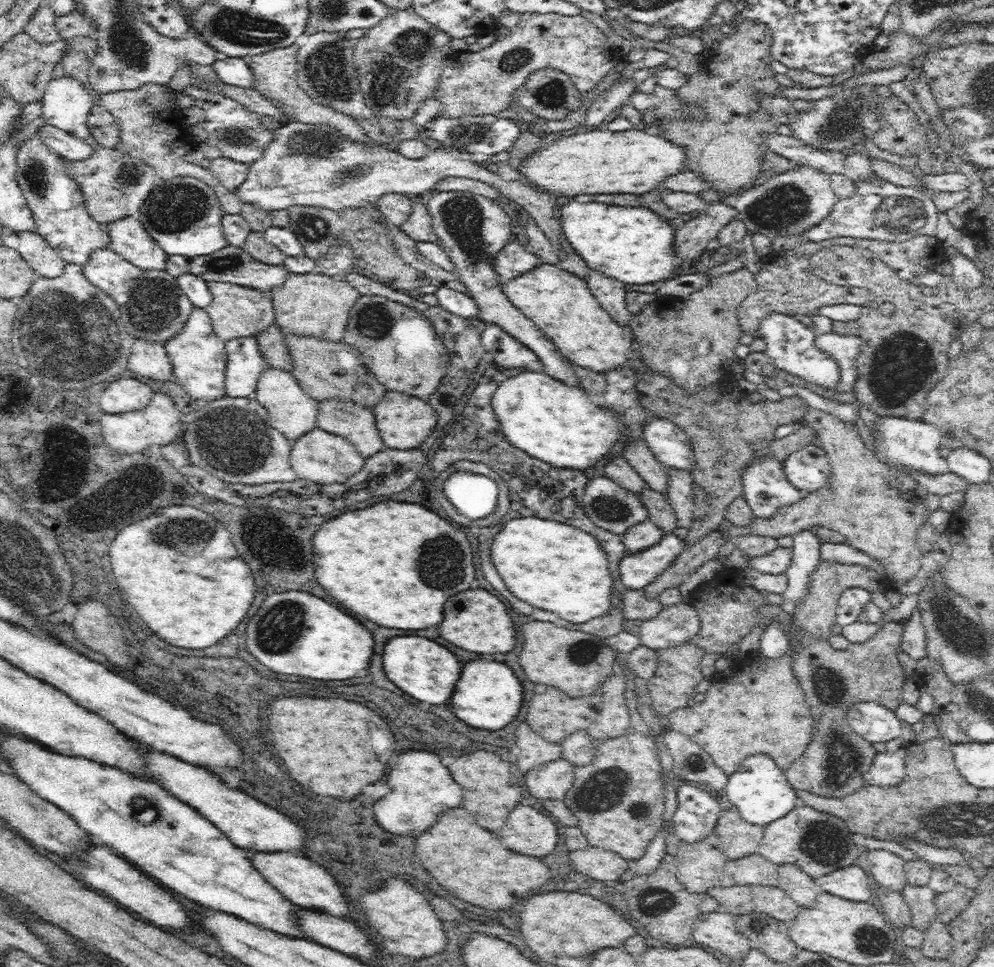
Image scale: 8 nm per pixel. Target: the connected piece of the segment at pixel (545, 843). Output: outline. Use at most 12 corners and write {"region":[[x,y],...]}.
{"region":[[534,808],[510,812],[500,838],[518,854],[546,856],[556,826]]}

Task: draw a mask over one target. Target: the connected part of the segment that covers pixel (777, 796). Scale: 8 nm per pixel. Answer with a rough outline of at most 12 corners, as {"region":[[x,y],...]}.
{"region":[[764,754],[747,756],[724,792],[744,822],[763,827],[797,799]]}

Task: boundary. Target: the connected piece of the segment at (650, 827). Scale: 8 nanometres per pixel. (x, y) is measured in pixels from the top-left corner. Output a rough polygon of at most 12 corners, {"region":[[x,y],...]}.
{"region":[[651,734],[592,739],[564,802],[587,846],[638,860],[665,807]]}

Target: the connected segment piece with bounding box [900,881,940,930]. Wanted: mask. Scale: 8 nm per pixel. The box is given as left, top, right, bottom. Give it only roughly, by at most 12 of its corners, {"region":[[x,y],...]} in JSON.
{"region":[[906,881],[910,924],[924,929],[940,913],[935,892]]}

